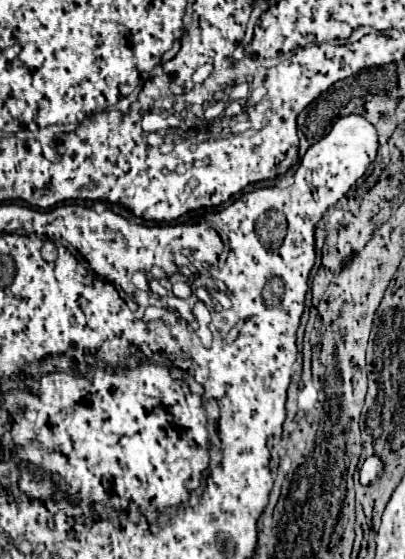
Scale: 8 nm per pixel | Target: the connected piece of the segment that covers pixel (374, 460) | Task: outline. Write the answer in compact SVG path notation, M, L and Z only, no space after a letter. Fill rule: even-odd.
M370 455L360 467L360 483L370 485L380 477L380 473L382 473L382 459L378 455Z

